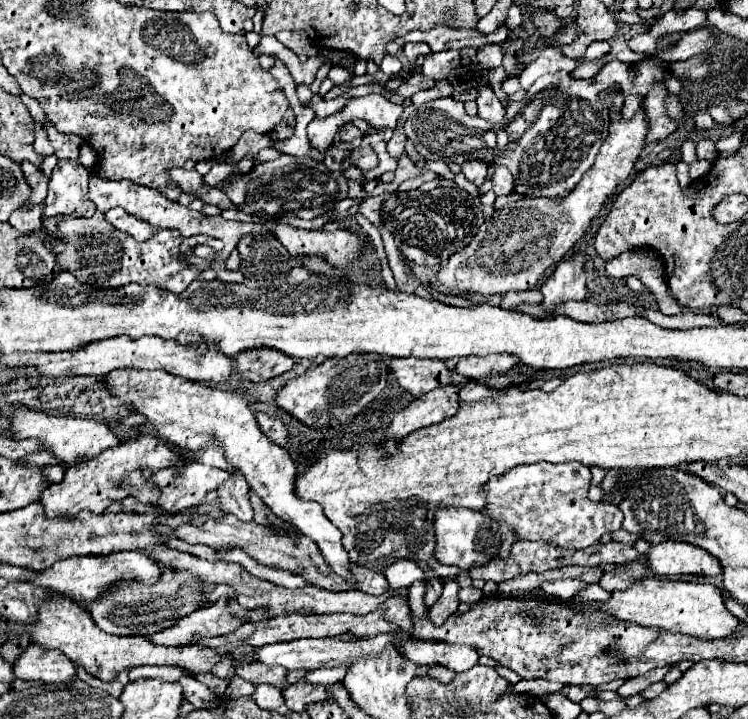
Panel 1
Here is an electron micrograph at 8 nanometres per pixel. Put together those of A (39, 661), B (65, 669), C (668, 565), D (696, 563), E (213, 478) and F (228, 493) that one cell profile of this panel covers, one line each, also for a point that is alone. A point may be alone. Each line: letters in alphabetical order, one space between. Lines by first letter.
A B
C D
E
F

